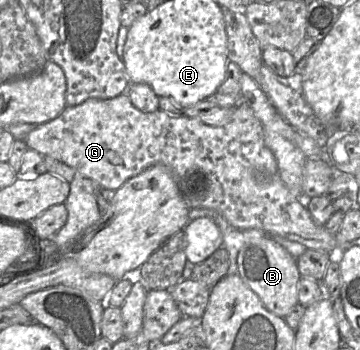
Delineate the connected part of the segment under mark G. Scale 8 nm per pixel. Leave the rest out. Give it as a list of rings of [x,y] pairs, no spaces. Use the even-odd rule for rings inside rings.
[[[125,93],[111,99],[89,98],[82,104],[66,106],[58,117],[29,132],[24,141],[30,149],[70,165],[105,190],[117,191],[132,177],[160,164],[170,170],[190,209],[211,209],[236,229],[256,229],[267,235],[279,235],[311,249],[330,253],[339,245],[336,235],[312,218],[306,200],[294,196],[281,180],[276,158],[265,145],[264,126],[246,103],[237,106],[228,124],[210,126],[185,114],[174,115],[162,110],[142,112]]]

